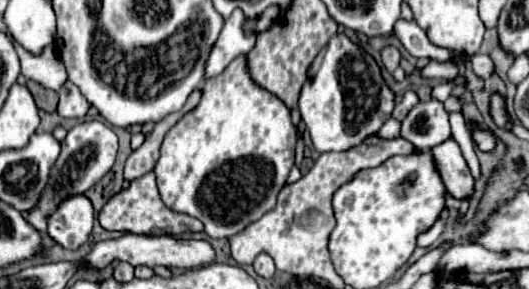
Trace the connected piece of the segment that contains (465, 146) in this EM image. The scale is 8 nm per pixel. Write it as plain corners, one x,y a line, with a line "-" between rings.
448,112
448,118
450,118
452,136
460,144
470,172
474,174
474,178
478,178
480,176
480,164
478,164
478,158
476,158
474,148
472,148
472,136
470,136
470,130
466,126
466,120
464,120
462,112

